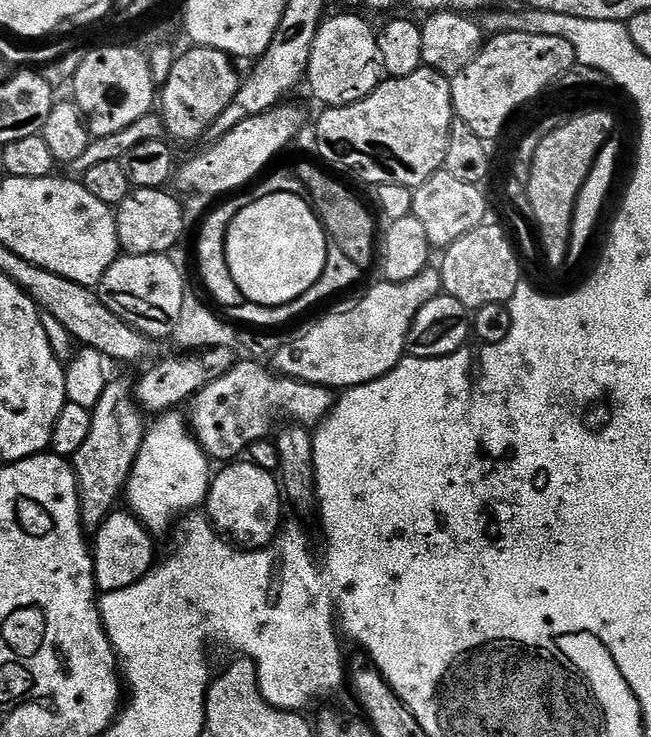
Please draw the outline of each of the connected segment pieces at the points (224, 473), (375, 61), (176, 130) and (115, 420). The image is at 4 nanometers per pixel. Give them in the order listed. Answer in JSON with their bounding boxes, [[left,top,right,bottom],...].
[[204,460,284,551],[305,13,384,108],[158,46,242,141],[70,379,146,530]]

